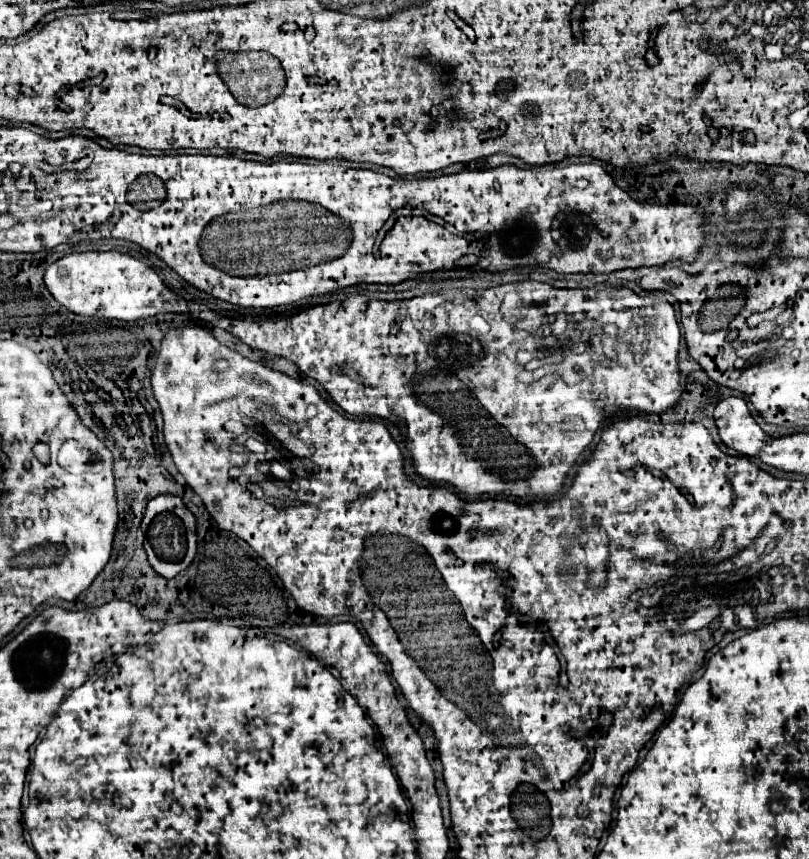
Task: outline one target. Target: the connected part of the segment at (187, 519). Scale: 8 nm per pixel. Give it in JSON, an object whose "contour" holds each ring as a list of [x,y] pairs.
{"contour":[[[176,495],[154,497],[144,511],[142,531],[144,531],[144,549],[148,553],[148,563],[154,567],[154,571],[164,575],[166,579],[176,577],[192,563],[196,555],[196,519],[180,497]]]}

